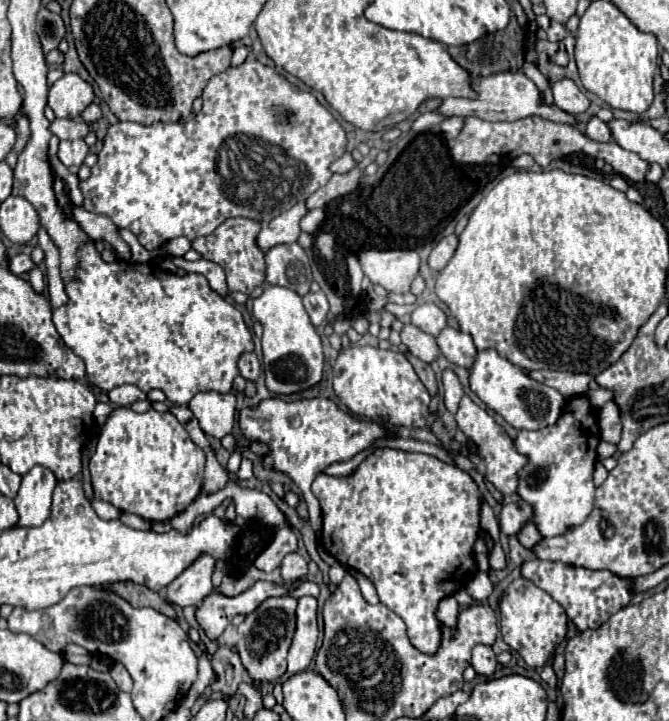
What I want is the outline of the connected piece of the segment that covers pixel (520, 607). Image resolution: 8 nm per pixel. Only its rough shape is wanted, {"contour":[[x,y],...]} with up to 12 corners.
{"contour":[[516,578],[500,596],[500,632],[532,668],[568,634],[564,608]]}

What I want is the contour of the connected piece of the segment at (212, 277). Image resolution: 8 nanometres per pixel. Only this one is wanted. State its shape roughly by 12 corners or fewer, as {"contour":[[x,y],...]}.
{"contour":[[172,256],[178,268],[186,272],[206,272],[210,288],[228,296],[226,276],[210,260],[188,262]]}

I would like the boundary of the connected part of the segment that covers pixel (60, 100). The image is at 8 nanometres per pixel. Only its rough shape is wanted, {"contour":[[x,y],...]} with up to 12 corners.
{"contour":[[64,74],[48,92],[58,118],[76,118],[94,100],[78,74]]}

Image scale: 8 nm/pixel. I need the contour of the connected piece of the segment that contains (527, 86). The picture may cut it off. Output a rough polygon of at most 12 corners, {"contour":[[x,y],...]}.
{"contour":[[522,72],[476,82],[476,100],[444,100],[446,116],[490,122],[540,116],[576,124],[546,104]]}

